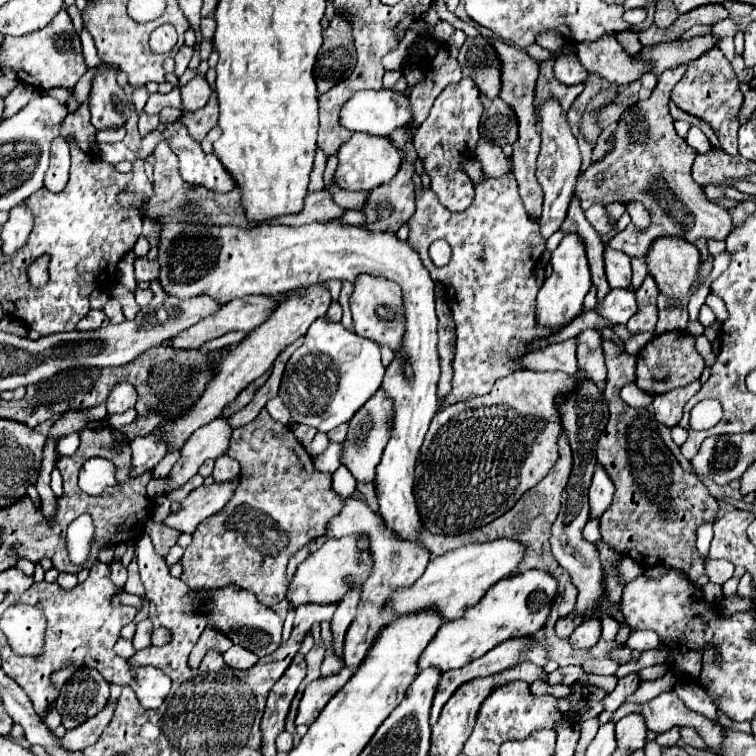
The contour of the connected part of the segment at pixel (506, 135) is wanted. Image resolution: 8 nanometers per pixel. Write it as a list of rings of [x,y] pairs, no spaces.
[[[480,94],[480,100],[484,104],[480,136],[498,146],[514,144],[518,140],[518,118],[514,118],[514,110],[510,110],[510,106],[506,106],[506,102],[502,102],[500,98],[490,100]]]

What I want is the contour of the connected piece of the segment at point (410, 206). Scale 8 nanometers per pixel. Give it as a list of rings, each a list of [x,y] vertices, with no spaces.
[[[398,128],[390,134],[390,140],[404,150],[404,160],[402,160],[402,166],[398,170],[398,174],[384,186],[378,186],[374,190],[370,190],[370,196],[368,196],[368,202],[364,206],[364,214],[366,214],[366,228],[370,230],[388,230],[388,232],[396,232],[406,220],[410,220],[410,216],[414,214],[414,182],[412,182],[412,176],[414,176],[414,164],[416,164],[416,150],[410,142],[410,138],[404,134],[404,128]]]

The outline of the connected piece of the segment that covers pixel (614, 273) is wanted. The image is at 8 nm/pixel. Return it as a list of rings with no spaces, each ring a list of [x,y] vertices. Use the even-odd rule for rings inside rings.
[[[614,248],[604,250],[604,268],[606,268],[606,278],[612,288],[628,288],[632,270],[630,270],[630,256],[622,254]]]

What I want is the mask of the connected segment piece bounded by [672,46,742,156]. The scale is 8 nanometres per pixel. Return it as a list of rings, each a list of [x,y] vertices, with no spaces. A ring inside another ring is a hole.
[[[712,46],[706,54],[702,54],[702,58],[696,58],[694,62],[688,64],[686,74],[682,76],[682,80],[672,90],[672,100],[684,112],[690,112],[690,114],[710,122],[710,126],[714,128],[724,152],[728,152],[732,156],[738,154],[736,132],[740,128],[738,110],[742,106],[742,92],[738,88],[738,80],[736,80],[736,74],[730,66],[730,62],[724,58],[724,54],[718,46]]]

